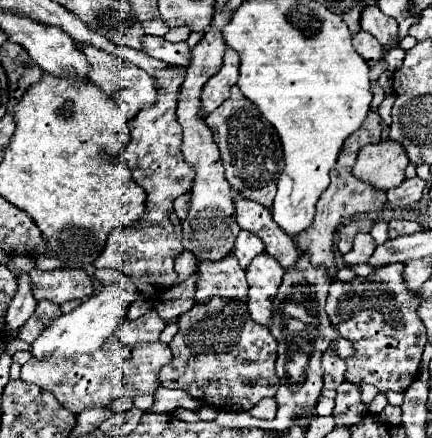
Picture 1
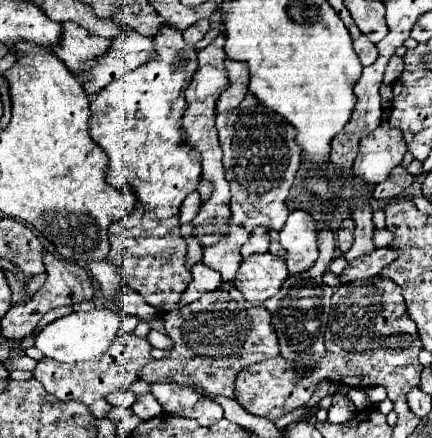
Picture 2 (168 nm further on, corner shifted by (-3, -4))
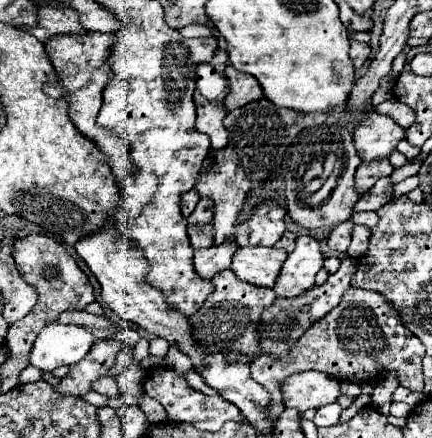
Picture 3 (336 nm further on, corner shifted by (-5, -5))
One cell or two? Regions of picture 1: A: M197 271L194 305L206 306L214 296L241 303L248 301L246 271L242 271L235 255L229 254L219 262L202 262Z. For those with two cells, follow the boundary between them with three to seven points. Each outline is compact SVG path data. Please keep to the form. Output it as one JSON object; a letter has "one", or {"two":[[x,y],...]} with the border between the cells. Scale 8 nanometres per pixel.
{"A":"one"}

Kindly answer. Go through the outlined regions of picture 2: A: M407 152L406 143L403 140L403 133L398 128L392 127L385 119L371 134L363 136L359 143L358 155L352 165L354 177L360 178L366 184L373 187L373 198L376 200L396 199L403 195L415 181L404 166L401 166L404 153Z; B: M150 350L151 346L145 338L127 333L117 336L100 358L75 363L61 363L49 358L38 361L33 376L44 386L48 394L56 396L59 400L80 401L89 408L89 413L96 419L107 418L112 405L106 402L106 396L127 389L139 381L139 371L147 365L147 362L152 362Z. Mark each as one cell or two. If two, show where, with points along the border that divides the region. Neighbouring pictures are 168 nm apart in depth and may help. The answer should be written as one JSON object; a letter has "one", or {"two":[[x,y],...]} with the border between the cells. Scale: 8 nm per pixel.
{"A":{"two":[[399,165],[385,179],[372,186]]},"B":"one"}

